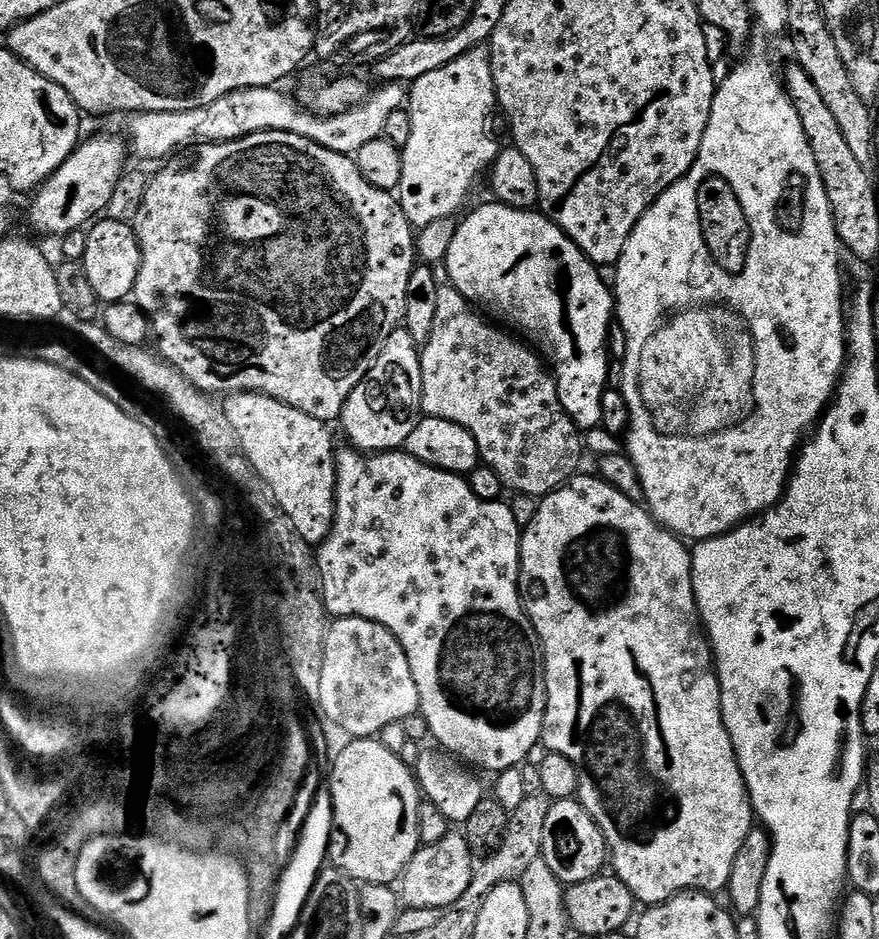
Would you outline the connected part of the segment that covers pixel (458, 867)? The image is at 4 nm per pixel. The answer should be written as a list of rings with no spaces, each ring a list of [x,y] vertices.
[[[452,830],[442,842],[425,844],[410,858],[404,875],[398,881],[398,895],[404,908],[414,910],[434,910],[449,908],[472,881],[472,869],[474,867],[474,853],[466,842],[466,838],[459,831]]]

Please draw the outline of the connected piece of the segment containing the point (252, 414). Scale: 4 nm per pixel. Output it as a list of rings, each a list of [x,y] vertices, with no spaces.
[[[237,392],[227,397],[222,407],[250,466],[263,478],[276,505],[294,522],[294,530],[310,545],[323,544],[336,513],[337,449],[332,448],[331,427],[257,392]]]

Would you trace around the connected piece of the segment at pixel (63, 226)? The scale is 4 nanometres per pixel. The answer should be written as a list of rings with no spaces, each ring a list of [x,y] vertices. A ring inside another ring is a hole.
[[[96,136],[87,140],[77,144],[64,165],[31,197],[32,209],[28,212],[28,220],[38,231],[63,238],[69,232],[91,225],[111,202],[124,172],[124,159],[130,156],[129,149],[121,137],[119,140],[116,136]]]

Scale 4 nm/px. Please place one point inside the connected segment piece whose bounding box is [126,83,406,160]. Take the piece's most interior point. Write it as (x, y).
(152, 135)

